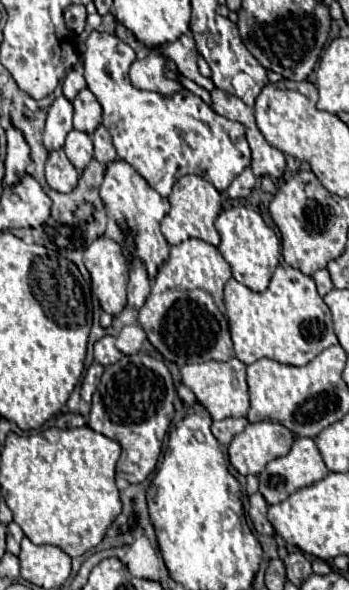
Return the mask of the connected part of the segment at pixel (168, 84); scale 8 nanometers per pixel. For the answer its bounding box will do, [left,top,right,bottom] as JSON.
[130,49,184,95]

